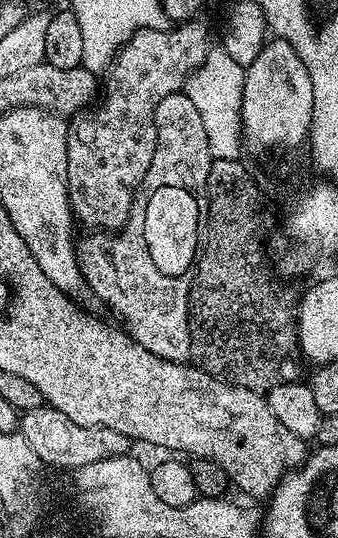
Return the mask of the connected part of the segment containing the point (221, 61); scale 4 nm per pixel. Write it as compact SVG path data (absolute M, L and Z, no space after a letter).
M222 49L208 50L203 64L192 71L185 84L185 93L193 101L209 137L209 149L214 159L239 159L239 150L245 147L241 101L243 100L243 73L245 68L233 61Z

